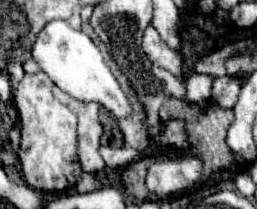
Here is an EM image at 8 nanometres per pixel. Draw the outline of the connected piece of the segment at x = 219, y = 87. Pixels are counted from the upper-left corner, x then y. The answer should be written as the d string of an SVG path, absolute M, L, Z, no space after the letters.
M231 76L215 78L213 80L213 102L221 108L233 108L237 102L237 96L241 92L241 82Z

